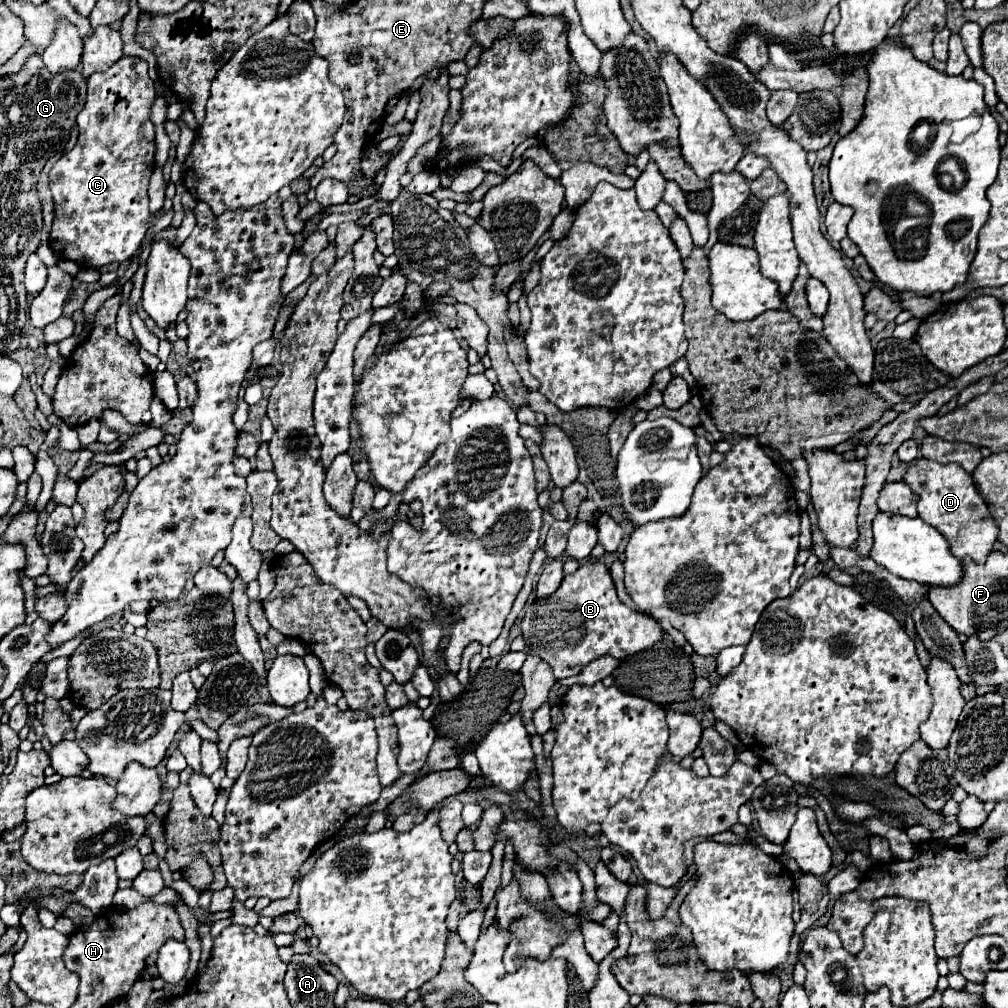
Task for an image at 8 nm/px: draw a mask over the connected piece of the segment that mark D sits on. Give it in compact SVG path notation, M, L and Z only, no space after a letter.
M919 458L915 464L907 466L903 482L907 482L907 486L919 496L919 518L937 528L949 540L951 552L959 560L969 556L975 562L985 562L987 554L993 550L993 542L997 540L997 526L983 496L973 484L971 474L959 468L959 464L939 464L927 458Z

